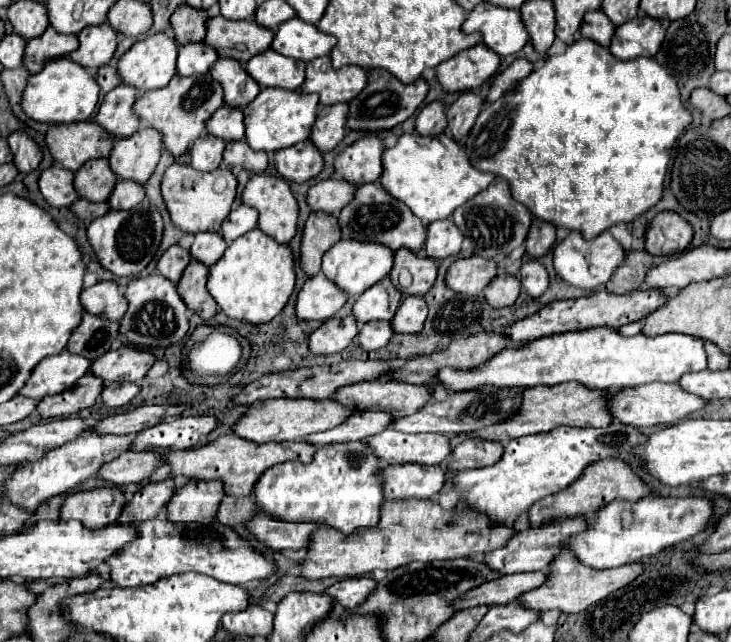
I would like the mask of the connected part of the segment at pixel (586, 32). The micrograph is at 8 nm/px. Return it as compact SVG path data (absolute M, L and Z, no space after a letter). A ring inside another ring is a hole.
M596 9L596 11L588 11L584 15L584 21L580 25L580 37L588 37L592 41L596 41L602 47L608 47L612 35L614 35L614 25L606 19L606 15Z

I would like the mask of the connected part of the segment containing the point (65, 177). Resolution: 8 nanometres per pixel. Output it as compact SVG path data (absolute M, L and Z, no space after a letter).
M58 165L44 169L38 179L38 187L40 187L40 193L46 199L46 203L52 207L72 205L78 199L72 179L74 179L74 173L62 169Z

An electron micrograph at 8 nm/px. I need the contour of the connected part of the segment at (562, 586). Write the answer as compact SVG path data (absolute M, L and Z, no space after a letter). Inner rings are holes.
M564 551L552 561L548 581L542 587L538 587L536 591L528 591L528 593L520 595L518 601L524 603L526 607L538 609L538 611L560 609L564 613L580 613L588 605L592 605L600 599L606 599L612 591L618 591L620 587L632 583L632 579L636 579L636 575L640 575L640 571L644 571L642 563L632 563L632 565L624 565L624 567L608 569L608 571L592 571L590 567L580 567L580 563L576 563L576 559L572 559L572 555L568 555L568 551Z

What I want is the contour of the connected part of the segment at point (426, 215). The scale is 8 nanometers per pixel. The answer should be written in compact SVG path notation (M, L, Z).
M406 133L398 137L394 147L384 151L382 159L384 171L378 183L394 199L400 199L424 223L448 219L456 207L472 199L494 181L492 173L474 169L468 163L468 157L458 149L458 143L448 135L426 139L416 133Z

